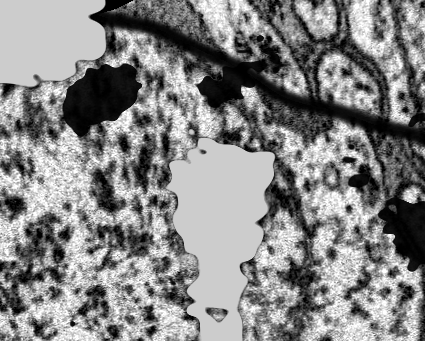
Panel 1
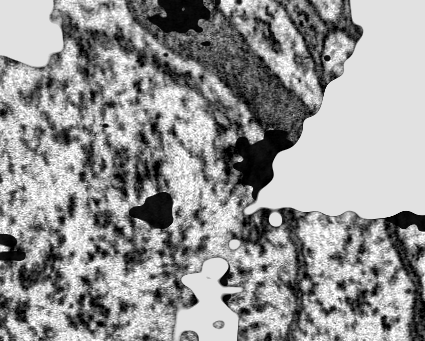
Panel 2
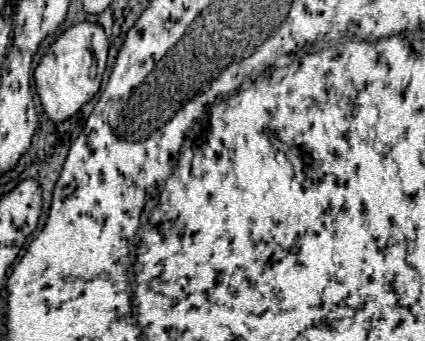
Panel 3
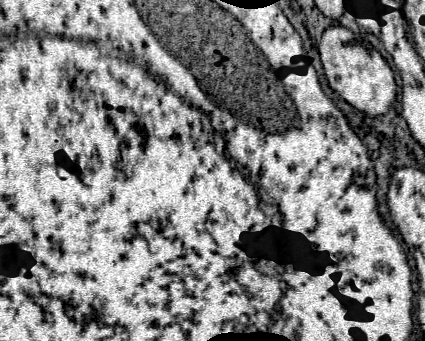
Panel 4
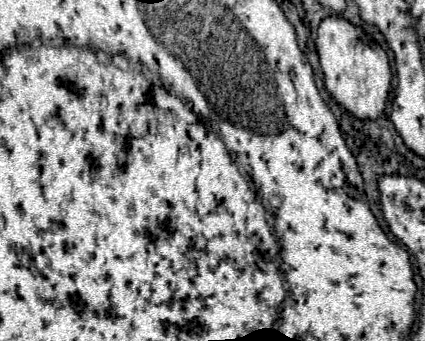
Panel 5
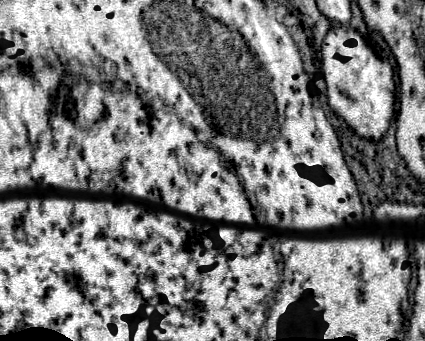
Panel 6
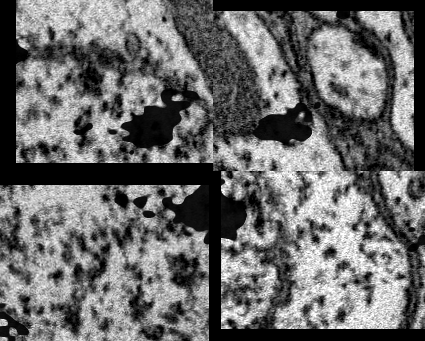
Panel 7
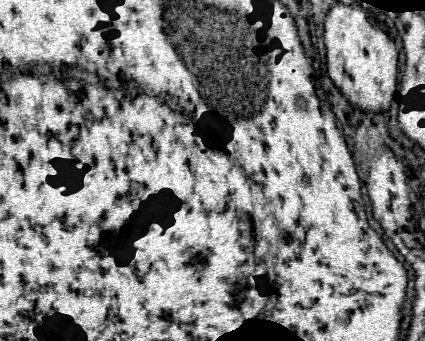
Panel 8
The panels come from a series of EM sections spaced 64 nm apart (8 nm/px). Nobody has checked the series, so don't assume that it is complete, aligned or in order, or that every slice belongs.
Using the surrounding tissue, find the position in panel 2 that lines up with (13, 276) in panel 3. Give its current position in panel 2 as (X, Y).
(409, 282)

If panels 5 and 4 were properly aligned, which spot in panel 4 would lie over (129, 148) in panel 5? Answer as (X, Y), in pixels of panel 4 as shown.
(123, 150)

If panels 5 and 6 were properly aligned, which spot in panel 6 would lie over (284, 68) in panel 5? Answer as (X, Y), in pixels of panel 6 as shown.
(288, 84)

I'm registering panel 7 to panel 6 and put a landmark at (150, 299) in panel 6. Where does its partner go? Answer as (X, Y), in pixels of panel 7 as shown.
(139, 333)

